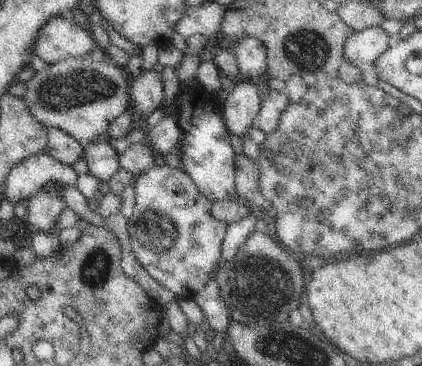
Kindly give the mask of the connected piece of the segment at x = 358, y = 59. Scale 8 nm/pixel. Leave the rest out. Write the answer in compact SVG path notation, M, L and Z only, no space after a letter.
M378 25L351 34L344 45L344 60L357 68L370 68L392 45L393 40Z

